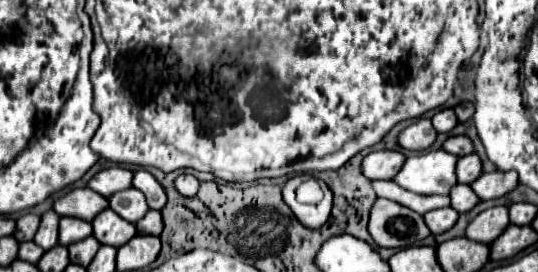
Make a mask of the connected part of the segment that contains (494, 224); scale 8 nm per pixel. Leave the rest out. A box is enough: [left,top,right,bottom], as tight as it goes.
[465,207,509,245]

